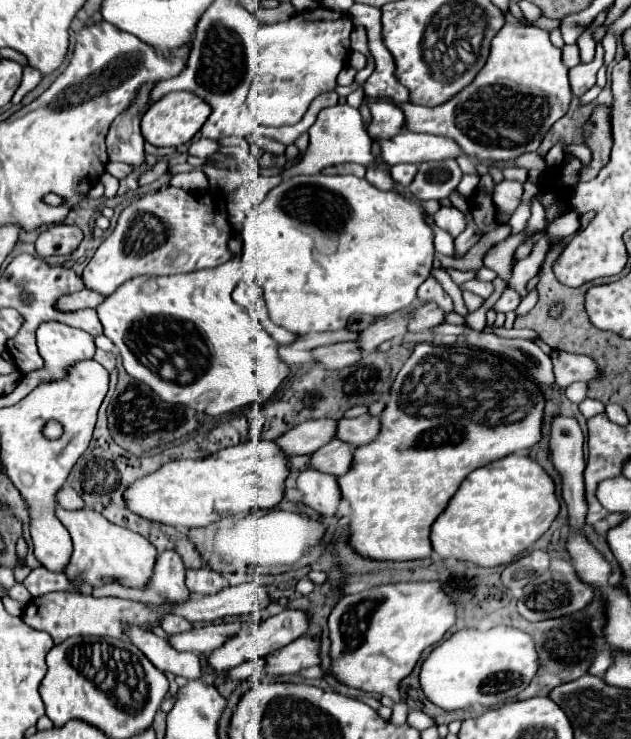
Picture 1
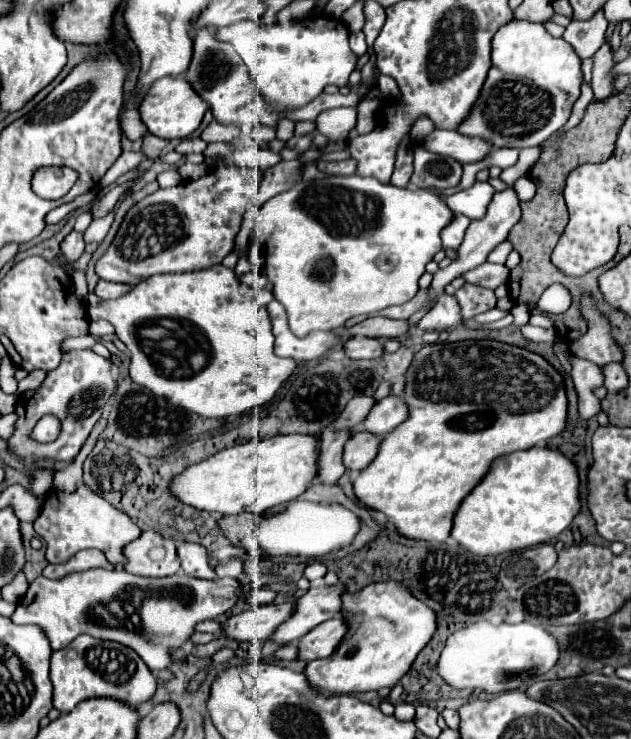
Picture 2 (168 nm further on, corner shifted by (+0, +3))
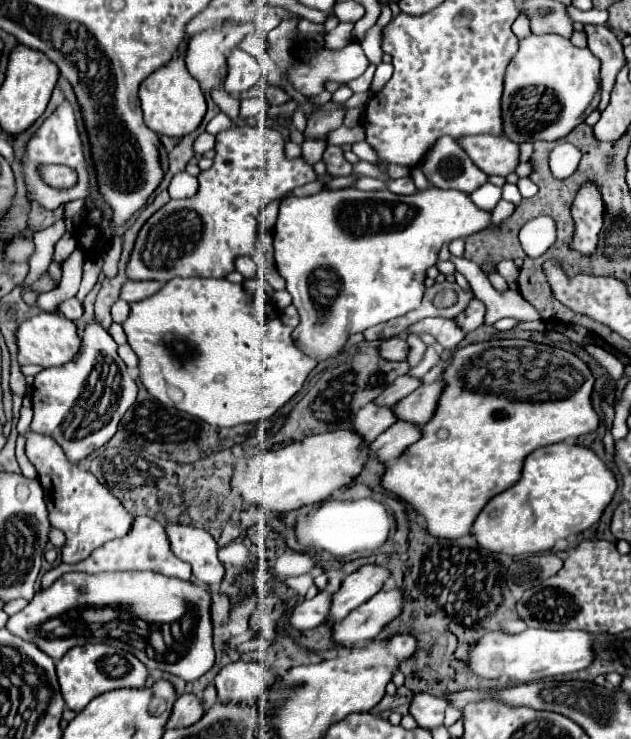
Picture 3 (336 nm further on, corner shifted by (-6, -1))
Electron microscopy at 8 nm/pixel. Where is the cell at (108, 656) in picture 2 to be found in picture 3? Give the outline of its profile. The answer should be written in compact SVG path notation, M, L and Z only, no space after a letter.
M87 644L71 648L57 662L57 676L67 708L71 708L73 712L81 712L101 692L109 692L113 688L145 688L149 670L125 650L107 644Z

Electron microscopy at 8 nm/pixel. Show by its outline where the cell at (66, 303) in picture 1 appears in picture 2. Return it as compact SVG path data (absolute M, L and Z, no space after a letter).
M99 280L97 288L95 288L95 294L101 296L103 300L109 300L109 298L119 298L119 296L127 294L131 288L133 288L131 284L115 284L115 282Z

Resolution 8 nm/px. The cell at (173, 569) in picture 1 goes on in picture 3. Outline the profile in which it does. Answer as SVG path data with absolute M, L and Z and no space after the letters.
M135 518L133 526L131 526L131 534L127 534L127 538L119 538L119 540L107 542L99 550L93 550L83 562L59 564L57 568L51 568L43 576L43 584L41 586L51 586L57 578L61 578L67 572L97 574L97 572L105 572L105 570L107 572L109 570L153 570L153 572L159 572L159 574L165 574L165 576L179 576L183 580L191 580L191 566L187 566L187 562L179 560L171 552L165 528L159 522L155 522L153 518Z

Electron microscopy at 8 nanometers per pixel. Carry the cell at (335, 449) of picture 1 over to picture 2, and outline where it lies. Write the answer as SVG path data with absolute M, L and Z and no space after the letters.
M367 432L353 434L351 440L345 444L345 458L343 458L345 466L349 470L363 470L377 456L379 444L381 440L375 434L367 434Z

